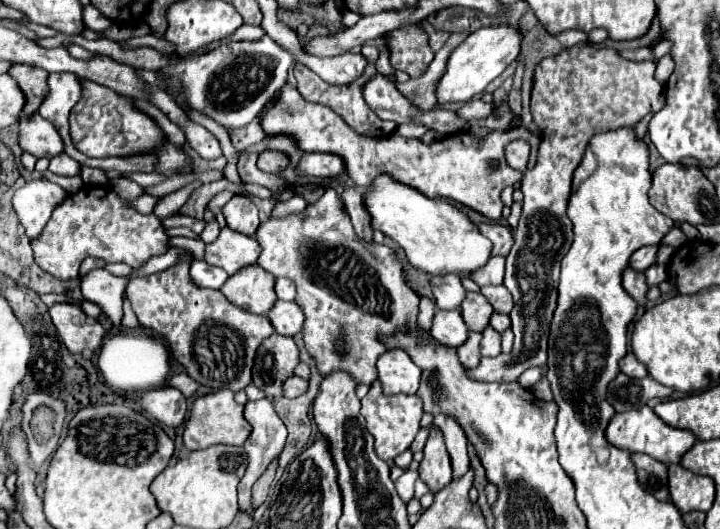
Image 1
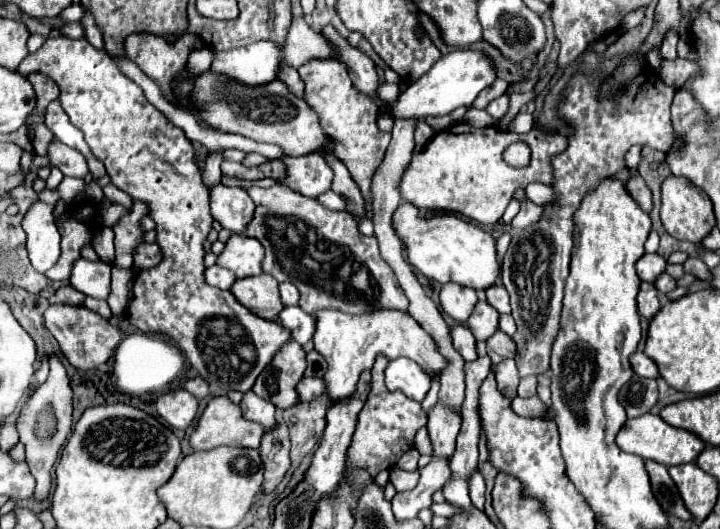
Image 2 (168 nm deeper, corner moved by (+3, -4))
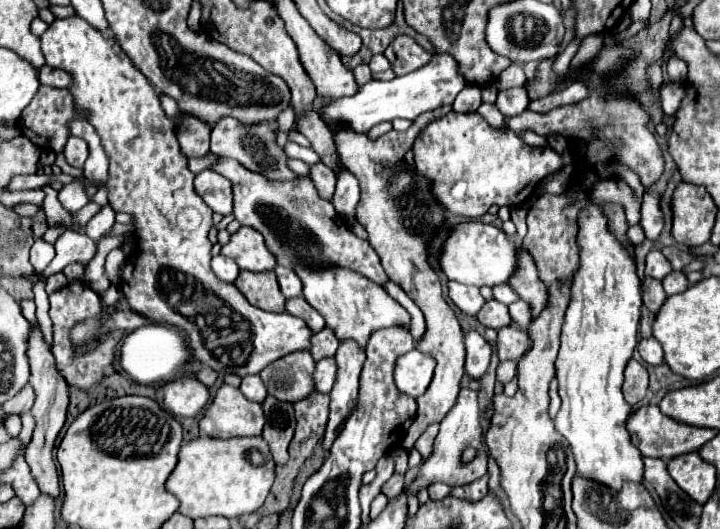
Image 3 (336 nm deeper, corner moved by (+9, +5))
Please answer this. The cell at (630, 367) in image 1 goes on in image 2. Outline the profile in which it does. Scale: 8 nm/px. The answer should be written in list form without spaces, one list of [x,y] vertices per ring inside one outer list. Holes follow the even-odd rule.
[[[636,351],[632,355],[630,363],[632,363],[632,369],[634,369],[636,375],[640,375],[640,377],[658,377],[656,363],[644,351]]]

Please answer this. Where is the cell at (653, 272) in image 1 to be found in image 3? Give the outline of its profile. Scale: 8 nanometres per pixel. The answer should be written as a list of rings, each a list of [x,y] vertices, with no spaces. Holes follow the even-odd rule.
[[[670,272],[670,274],[662,280],[662,286],[664,286],[666,294],[672,296],[672,294],[678,294],[678,292],[684,292],[690,284],[688,284],[688,280],[686,280],[686,276],[684,276],[682,272]]]

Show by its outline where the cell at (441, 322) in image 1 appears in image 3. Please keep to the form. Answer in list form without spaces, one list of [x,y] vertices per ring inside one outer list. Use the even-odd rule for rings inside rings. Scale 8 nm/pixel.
[[[468,330],[464,332],[464,348],[466,348],[466,372],[472,378],[480,378],[490,364],[492,354],[490,344],[478,332]]]

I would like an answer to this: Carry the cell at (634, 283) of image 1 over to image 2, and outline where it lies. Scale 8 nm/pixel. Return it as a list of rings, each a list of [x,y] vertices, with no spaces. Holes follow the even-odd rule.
[[[642,283],[640,285],[640,295],[638,295],[638,311],[642,317],[652,319],[660,311],[660,297],[658,291],[652,283]]]

